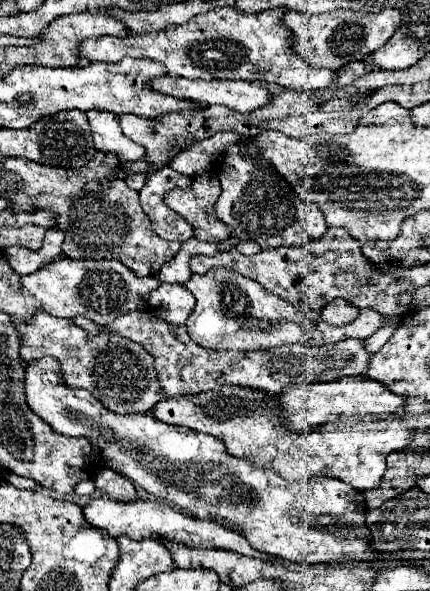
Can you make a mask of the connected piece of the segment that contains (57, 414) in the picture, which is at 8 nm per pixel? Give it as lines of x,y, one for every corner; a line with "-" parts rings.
50,356
46,358
40,358
36,362
30,362
26,364
26,402
30,404
30,408
44,420
48,422
58,434
66,434
66,436
86,436
92,444
94,444
94,450
98,452
98,460
104,468
112,468
112,470
118,470
122,472
124,476
128,476
130,480
134,480
140,488
144,488
146,492
154,494
154,496
160,496
172,504
176,504
184,514
192,514
196,518
204,518
204,520
216,520
220,518
222,522
226,522
230,528
242,532
242,536
246,536
246,540
250,542
250,546
254,550
260,550
260,552
266,552
266,554
272,554
276,558
282,558
282,560
290,560
290,562
336,562
340,556
348,556
350,560
374,560
374,554
368,546
368,526
364,522
364,514
366,514
366,502
364,502
364,496
362,492
358,492
356,488
352,488
350,484
344,484
342,480
334,480
330,476
324,476
324,474
318,474
318,476
312,476
308,482
288,482
284,480
282,476
278,476
278,472
272,472
272,468
254,468
254,464
250,464
250,460
242,460
242,458
236,458
236,456
230,456
224,448
224,444
220,440
216,440
214,436
208,436
208,434
202,434
202,432
194,432
190,428
184,428
184,426
172,426
172,424
164,424
160,420
156,420
154,416
150,414
130,414
130,416
120,416
120,414
112,414
110,410
106,410
94,396
90,396
90,392
86,390
68,390
64,380
62,380
62,372
58,368
58,362

